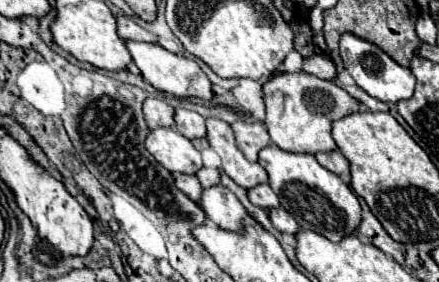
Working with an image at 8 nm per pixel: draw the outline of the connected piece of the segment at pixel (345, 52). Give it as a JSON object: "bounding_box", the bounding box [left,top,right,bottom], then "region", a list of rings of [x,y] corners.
{"bounding_box":[339,33,415,103],"region":[[[343,33],[341,41],[339,41],[339,53],[343,59],[345,69],[349,71],[349,75],[355,79],[355,83],[365,89],[371,97],[381,99],[385,103],[397,103],[401,99],[409,99],[413,95],[415,89],[415,75],[411,73],[411,69],[401,67],[399,63],[395,63],[383,49],[379,49],[375,43],[361,39],[353,33]]]}

